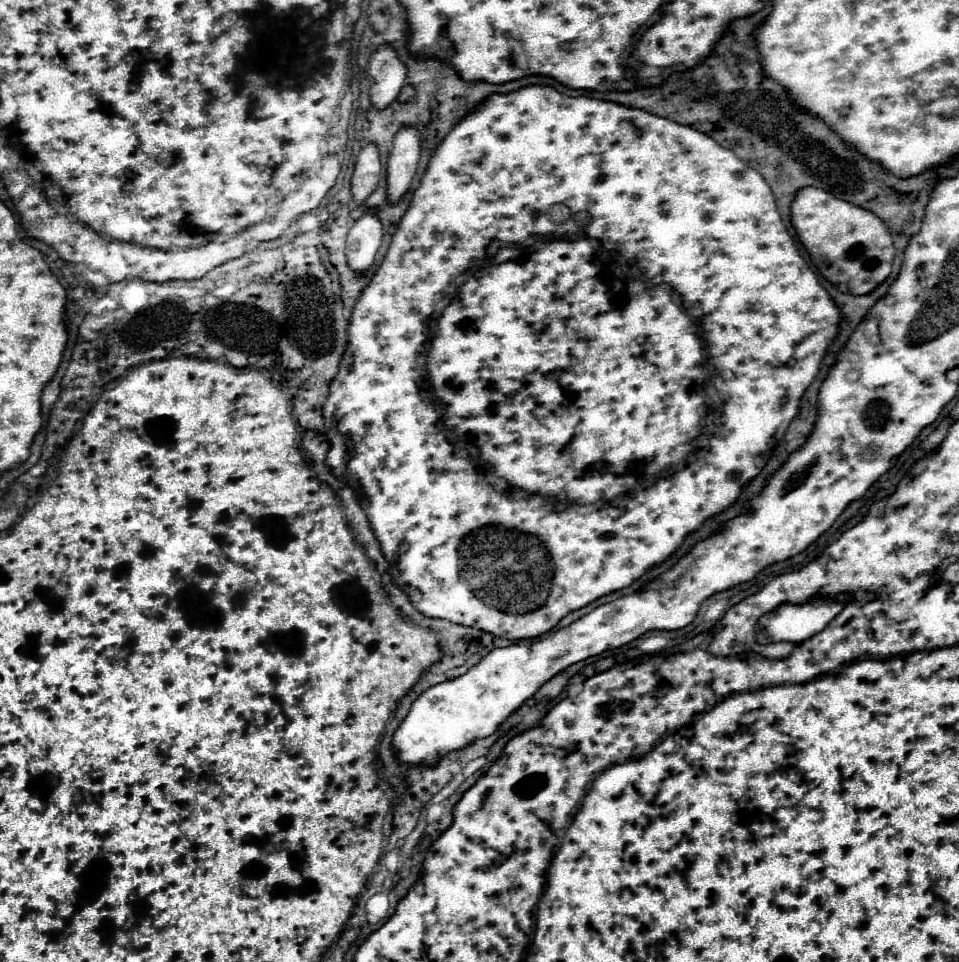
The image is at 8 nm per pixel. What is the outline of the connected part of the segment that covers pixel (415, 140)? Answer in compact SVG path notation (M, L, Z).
M404 125L396 137L388 157L388 199L400 201L410 189L420 159L420 137L414 125Z

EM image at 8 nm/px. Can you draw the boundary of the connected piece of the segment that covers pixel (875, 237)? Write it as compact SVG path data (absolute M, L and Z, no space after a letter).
M804 187L792 203L792 225L810 251L814 265L842 293L868 295L888 279L894 261L894 245L886 225L874 213L840 201L828 191Z

